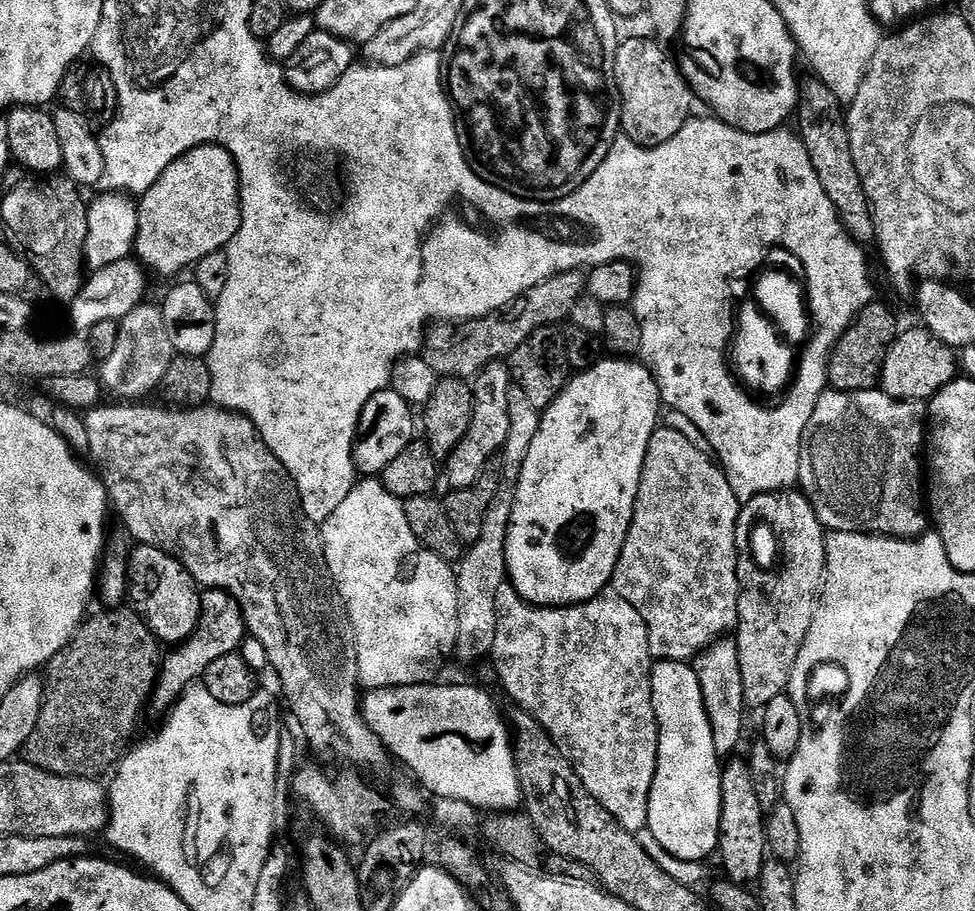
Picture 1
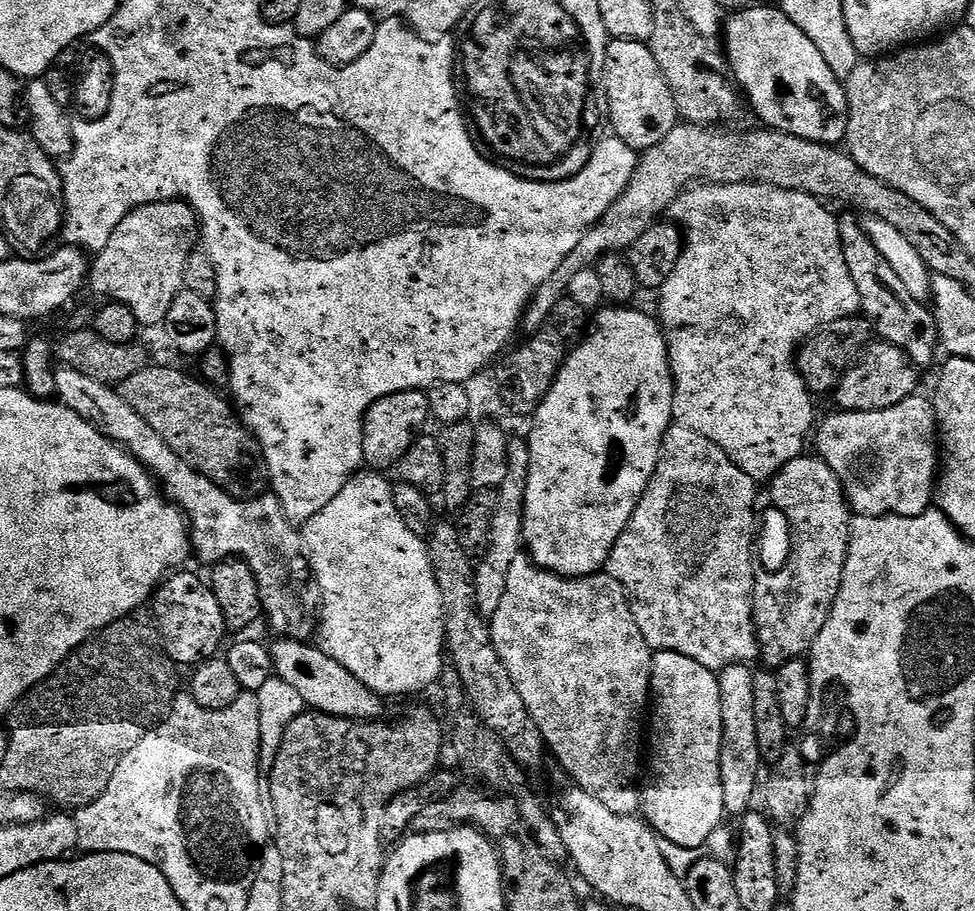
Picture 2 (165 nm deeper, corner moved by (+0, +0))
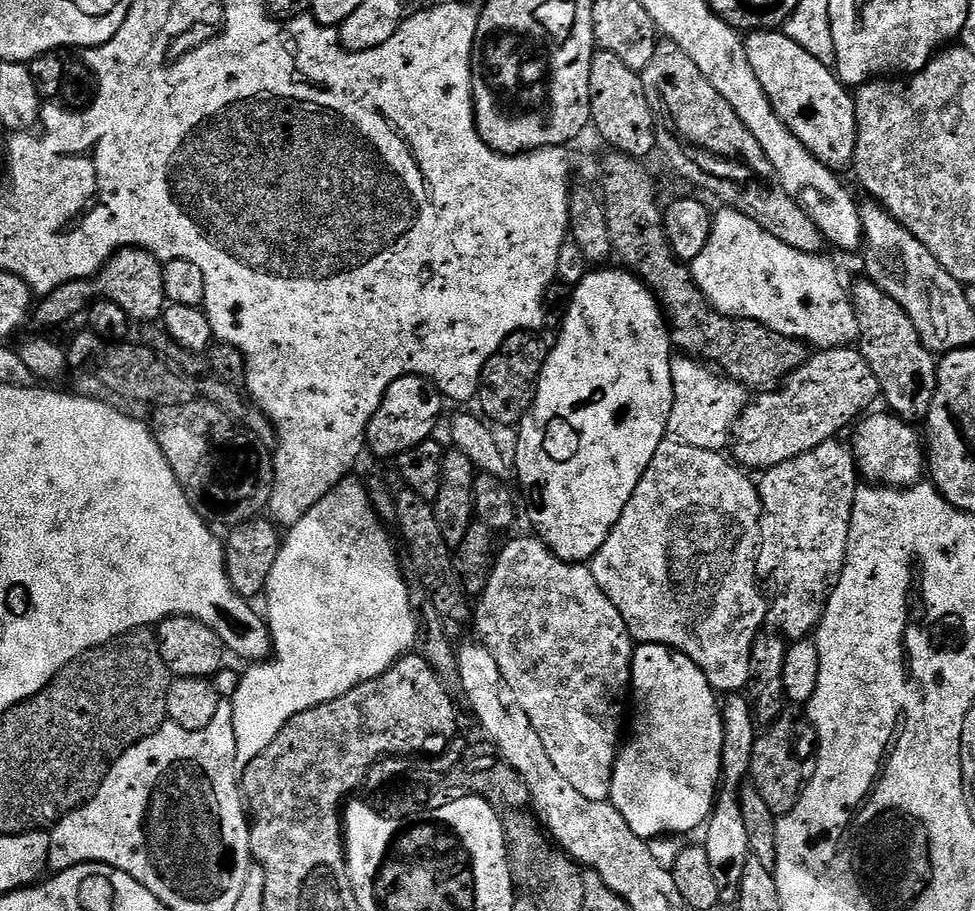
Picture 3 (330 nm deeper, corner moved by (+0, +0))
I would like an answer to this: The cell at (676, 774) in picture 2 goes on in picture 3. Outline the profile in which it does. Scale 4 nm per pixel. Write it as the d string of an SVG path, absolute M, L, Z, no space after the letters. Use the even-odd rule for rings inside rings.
M640 644L632 653L630 686L632 682L636 717L632 720L632 740L625 739L619 745L616 761L612 764L610 803L625 819L626 826L647 842L654 841L655 836L668 836L671 832L692 832L700 823L703 825L713 813L718 795L716 783L718 786L722 780L724 727L721 709L708 681L699 674L692 677L687 670L672 649L661 644Z

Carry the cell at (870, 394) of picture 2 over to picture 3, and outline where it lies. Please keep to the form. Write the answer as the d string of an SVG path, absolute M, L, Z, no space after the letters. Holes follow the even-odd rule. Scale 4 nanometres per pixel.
M855 347L813 351L787 380L749 399L731 425L731 459L744 470L767 470L803 452L812 452L819 444L839 437L848 423L851 425L868 410L863 408L871 406L879 390L874 370L870 370L866 358Z

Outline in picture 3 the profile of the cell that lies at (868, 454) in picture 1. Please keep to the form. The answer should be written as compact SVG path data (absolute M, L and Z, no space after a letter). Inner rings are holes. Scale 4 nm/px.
M868 416L855 425L856 437L850 443L850 451L856 457L859 475L876 486L891 486L903 489L919 485L926 472L926 452L922 447L922 436L915 432L913 425L898 416Z

